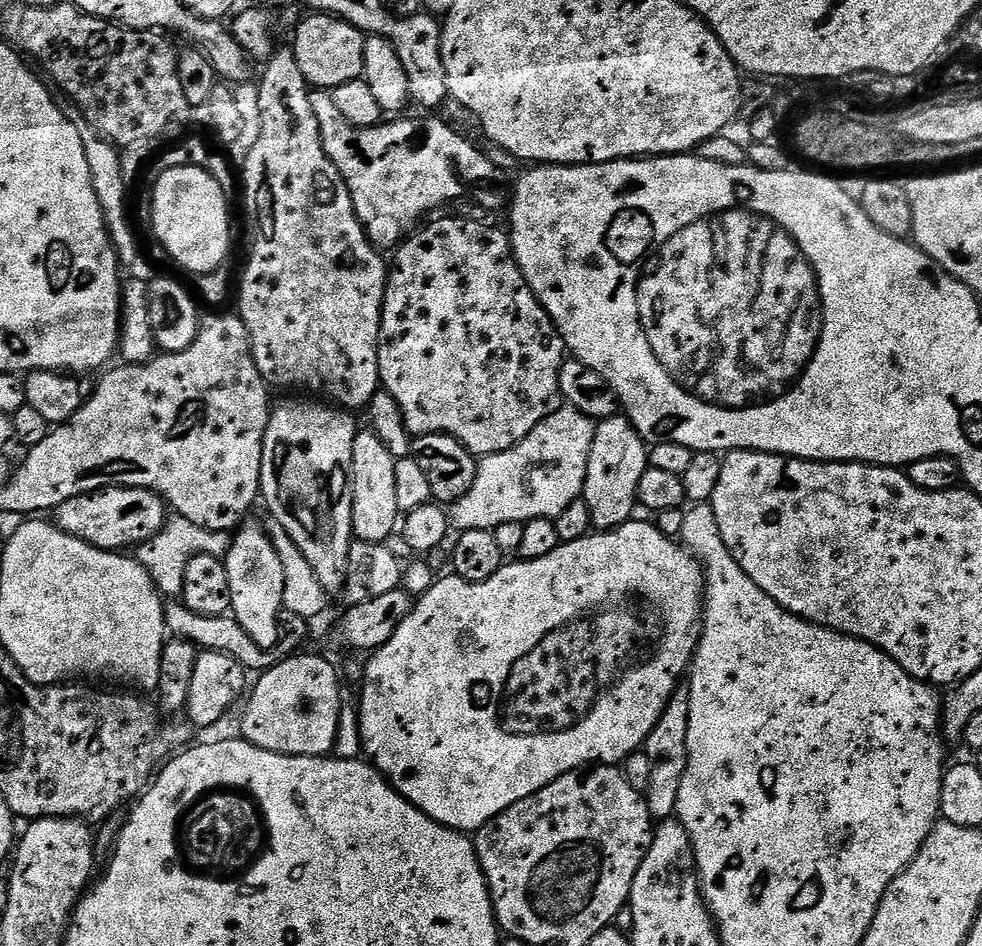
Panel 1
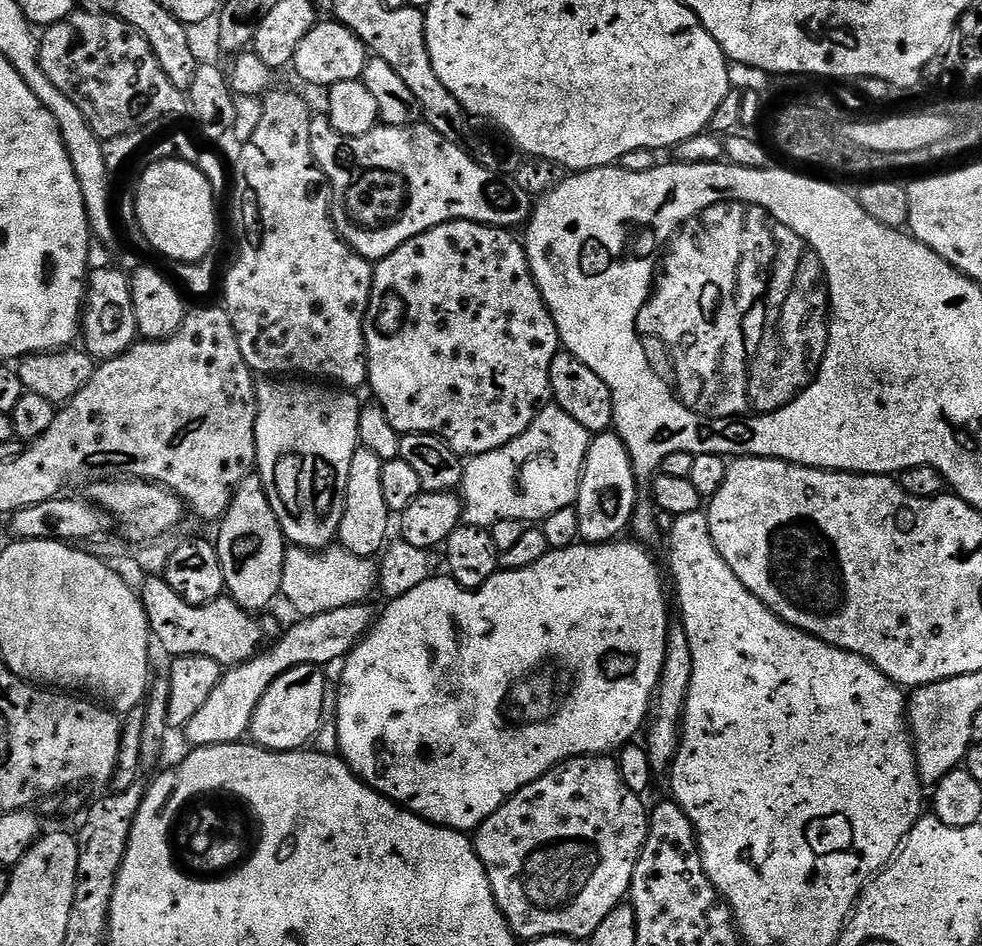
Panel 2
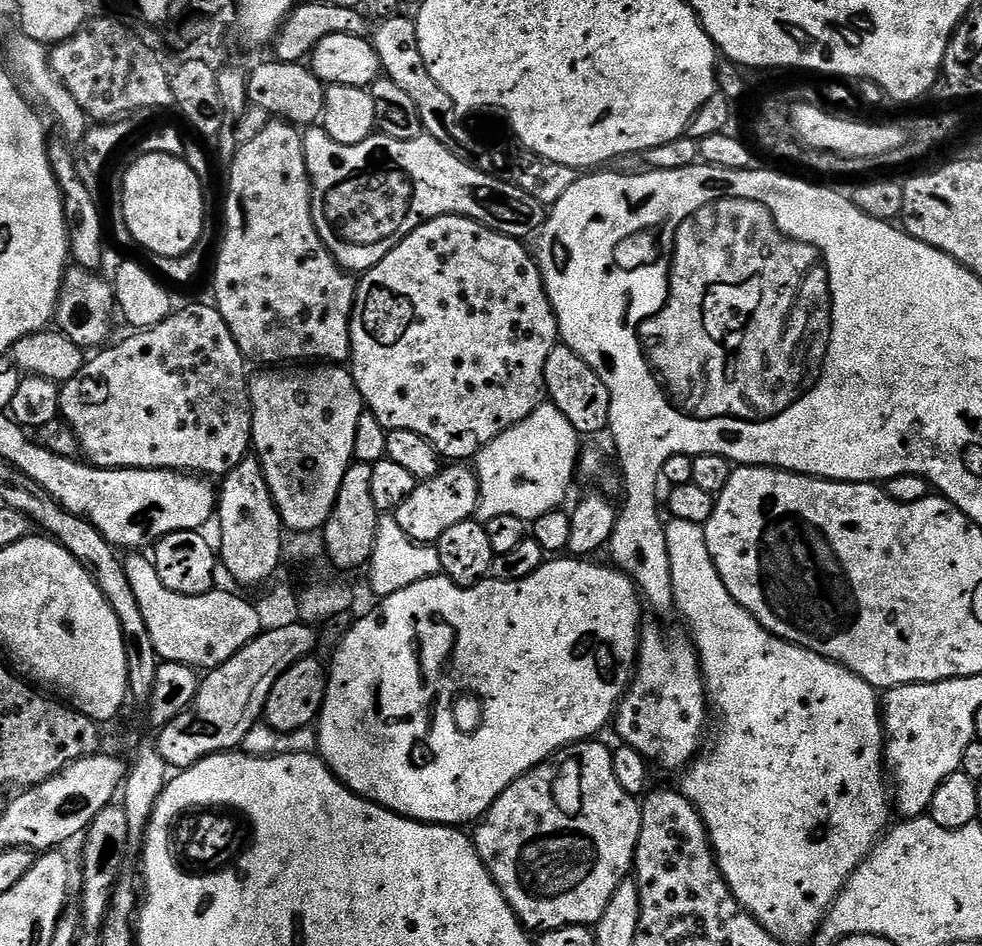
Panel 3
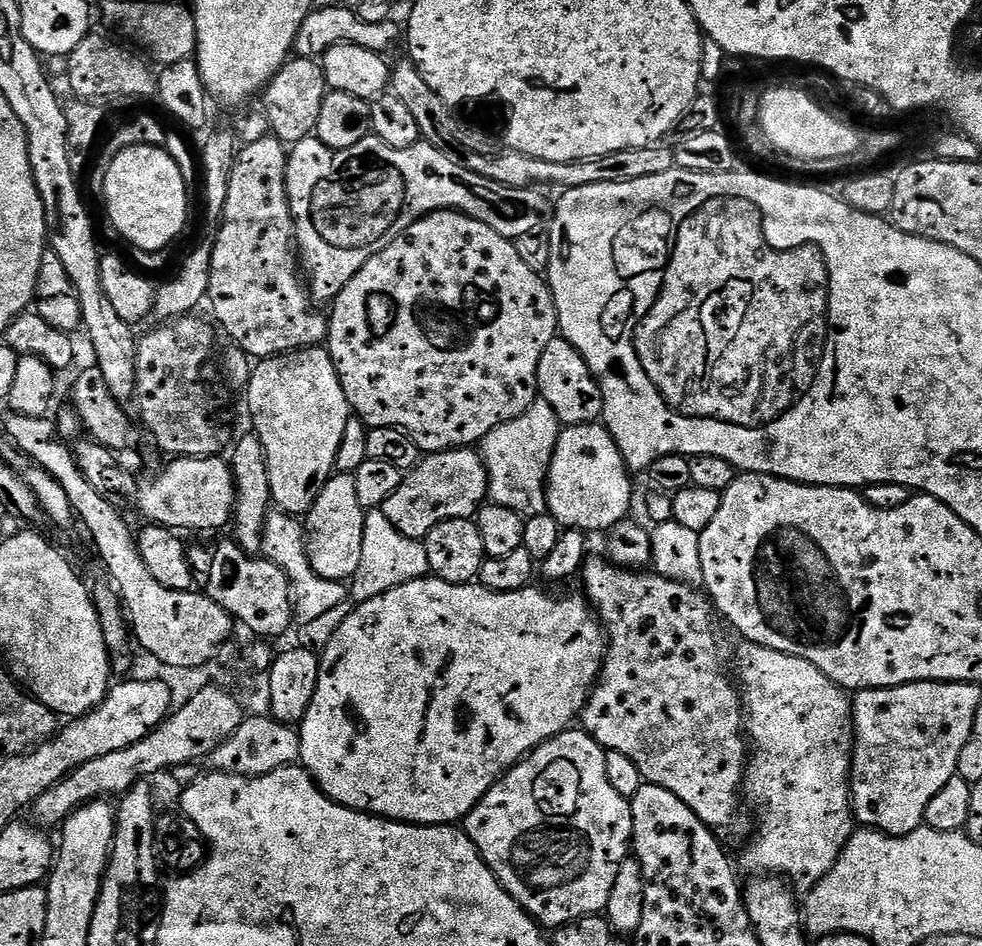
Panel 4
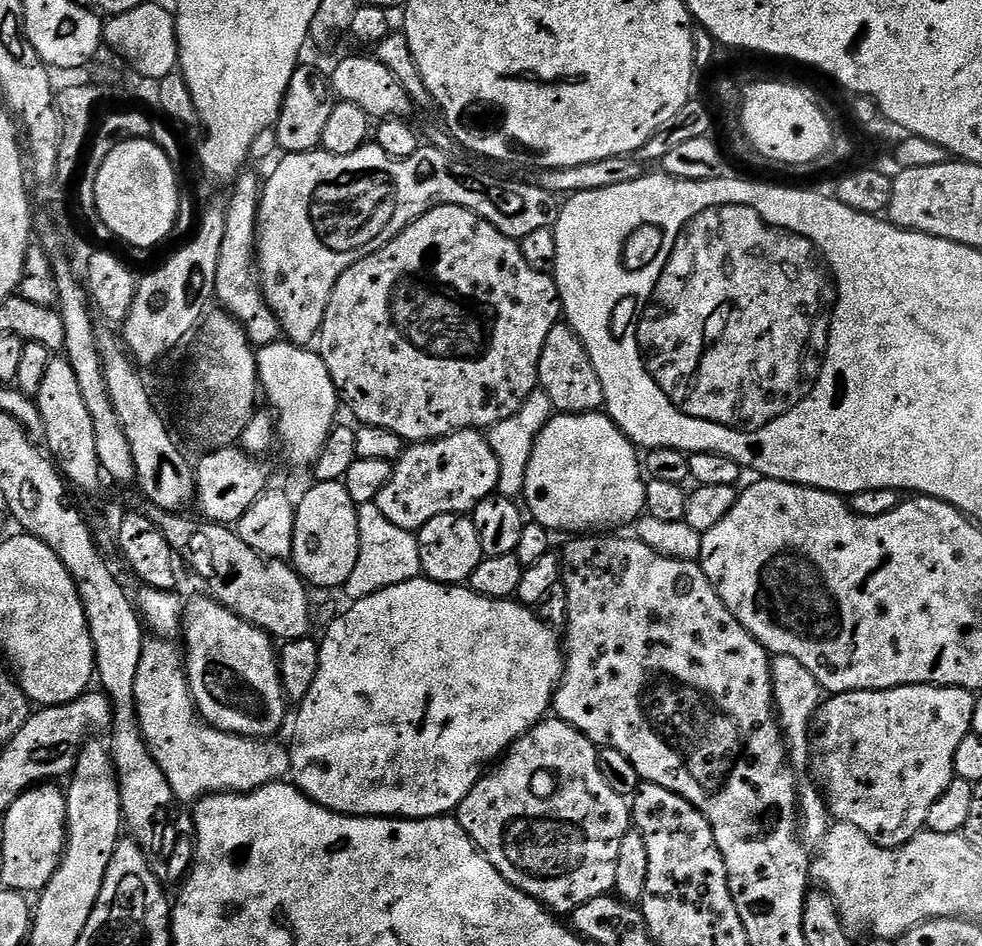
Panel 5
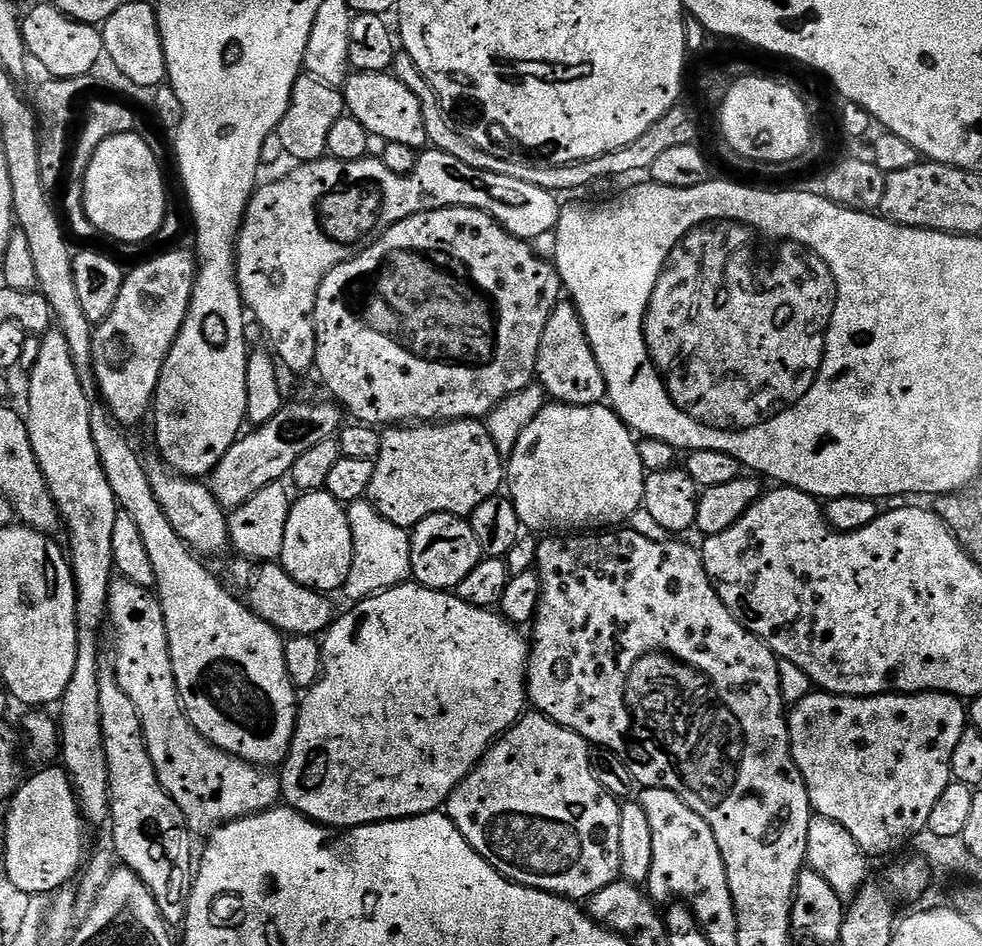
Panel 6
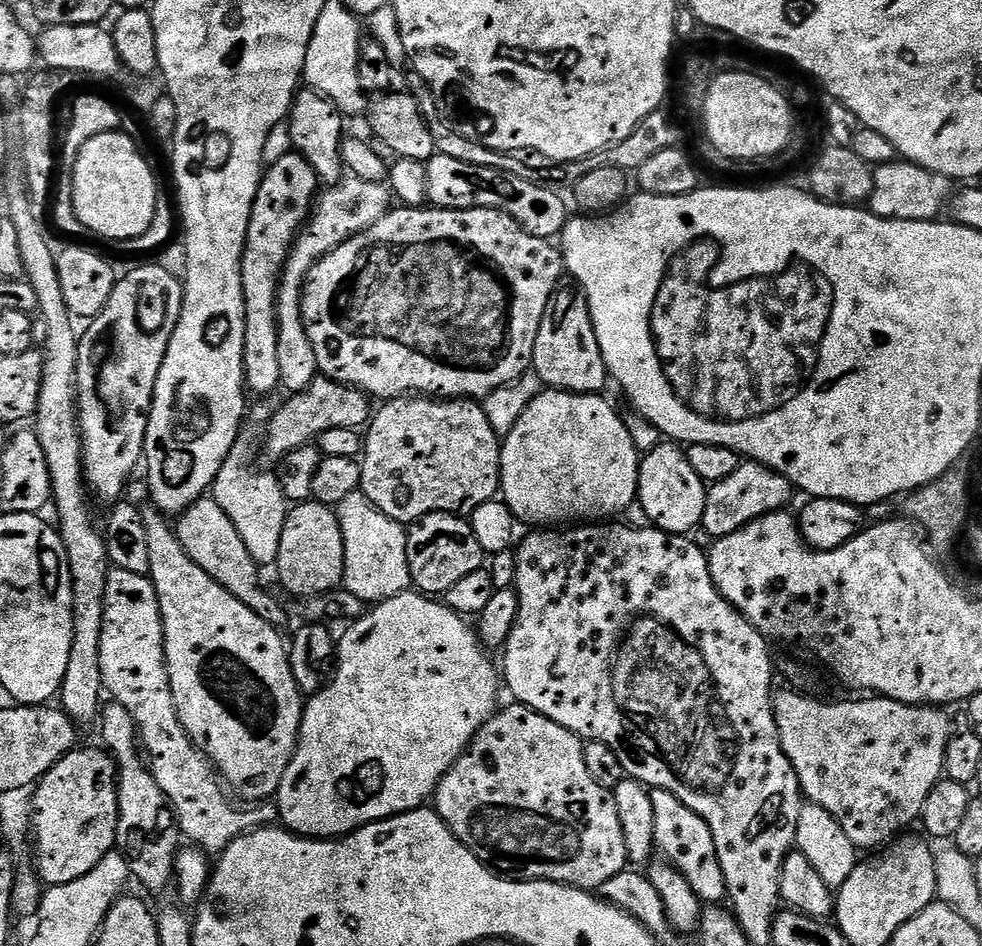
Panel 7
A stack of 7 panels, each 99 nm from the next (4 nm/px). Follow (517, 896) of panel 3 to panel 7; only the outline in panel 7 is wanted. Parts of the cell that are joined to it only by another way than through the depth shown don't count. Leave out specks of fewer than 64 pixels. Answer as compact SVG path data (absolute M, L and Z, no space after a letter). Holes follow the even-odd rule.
M509 703L509 708L501 707L499 711L489 718L476 732L468 749L461 754L458 762L450 766L450 770L436 787L434 797L434 811L438 813L450 826L450 830L476 857L493 872L516 880L552 880L555 884L569 884L572 888L585 890L598 890L602 882L614 878L614 874L625 871L629 867L626 854L626 842L622 838L622 822L618 822L618 806L614 806L614 798L609 789L598 786L594 778L590 778L590 770L586 770L584 757L585 741L575 736L570 730L558 726L558 722L550 722L542 714L532 708L525 708L522 704Z

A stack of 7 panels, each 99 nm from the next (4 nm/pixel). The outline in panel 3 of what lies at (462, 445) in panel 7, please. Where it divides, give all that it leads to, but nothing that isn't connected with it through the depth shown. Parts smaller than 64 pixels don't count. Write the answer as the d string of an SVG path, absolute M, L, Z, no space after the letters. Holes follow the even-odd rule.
M456 462L451 466L441 467L440 472L429 480L421 480L416 485L414 494L398 506L394 513L398 526L406 530L409 540L418 544L435 545L458 522L466 522L477 515L476 508L481 507L480 487L475 471L463 463Z

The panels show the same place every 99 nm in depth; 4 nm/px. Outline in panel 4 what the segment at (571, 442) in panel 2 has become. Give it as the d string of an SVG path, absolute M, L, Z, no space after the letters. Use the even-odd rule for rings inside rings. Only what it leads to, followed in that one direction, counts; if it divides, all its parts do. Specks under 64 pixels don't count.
M539 398L518 418L502 426L494 426L494 430L490 430L490 434L486 434L486 438L478 445L480 457L488 470L488 500L498 506L506 506L519 512L525 518L548 512L548 471L561 431L562 425L558 414L554 414L550 402Z

